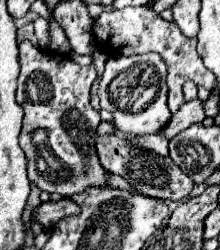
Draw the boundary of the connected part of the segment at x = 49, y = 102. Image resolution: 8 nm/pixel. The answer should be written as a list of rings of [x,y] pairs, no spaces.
[[[30,42],[20,44],[20,76],[16,102],[24,108],[20,148],[28,160],[28,178],[36,188],[70,198],[90,186],[108,186],[108,172],[96,156],[100,114],[90,104],[94,66],[80,66],[68,56],[54,56]]]

